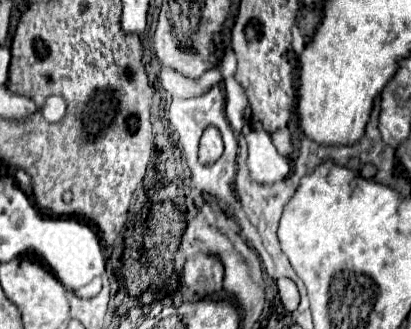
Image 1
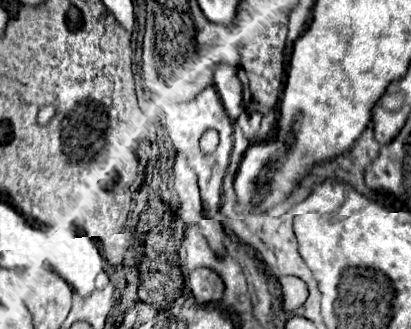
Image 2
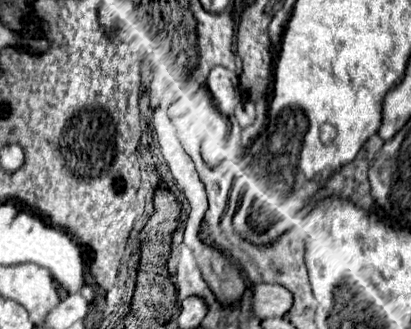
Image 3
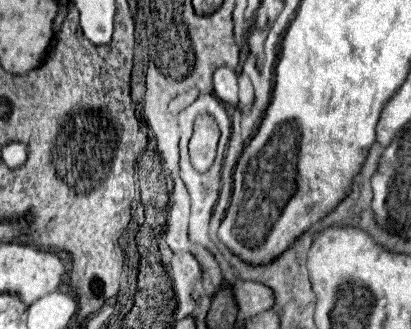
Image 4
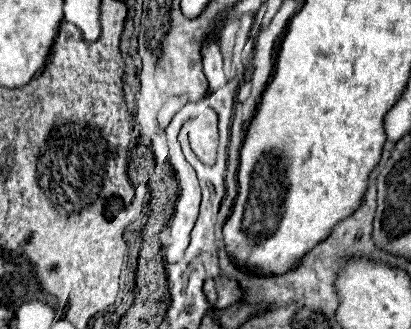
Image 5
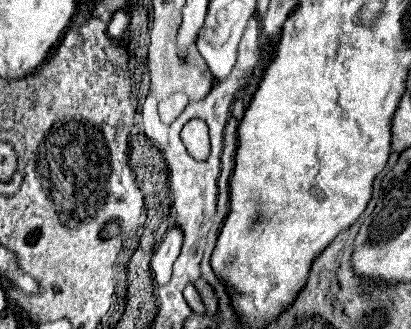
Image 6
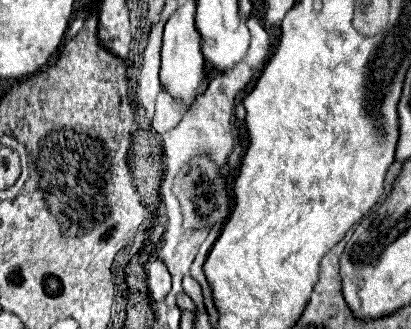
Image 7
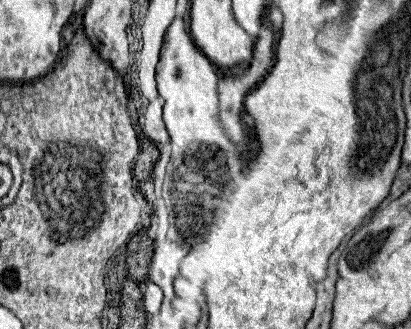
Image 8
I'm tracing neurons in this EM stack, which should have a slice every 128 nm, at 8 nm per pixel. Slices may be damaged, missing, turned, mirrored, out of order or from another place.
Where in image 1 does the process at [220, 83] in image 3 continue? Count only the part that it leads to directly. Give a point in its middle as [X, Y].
[236, 98]

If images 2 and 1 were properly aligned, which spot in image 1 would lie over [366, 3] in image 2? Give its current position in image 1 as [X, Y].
[362, 6]

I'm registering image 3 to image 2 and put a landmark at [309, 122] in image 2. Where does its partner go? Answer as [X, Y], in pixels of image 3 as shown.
[312, 123]

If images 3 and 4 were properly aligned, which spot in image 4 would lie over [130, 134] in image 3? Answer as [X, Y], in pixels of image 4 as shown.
[130, 128]

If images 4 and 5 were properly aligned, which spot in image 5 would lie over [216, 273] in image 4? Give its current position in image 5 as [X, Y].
[220, 265]

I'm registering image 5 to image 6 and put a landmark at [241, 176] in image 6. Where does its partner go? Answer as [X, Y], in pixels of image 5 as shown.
[248, 173]

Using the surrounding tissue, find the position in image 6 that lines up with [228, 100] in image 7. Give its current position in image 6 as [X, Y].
[228, 103]

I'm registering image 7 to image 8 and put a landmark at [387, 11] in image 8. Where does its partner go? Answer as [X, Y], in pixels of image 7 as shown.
[385, 15]

